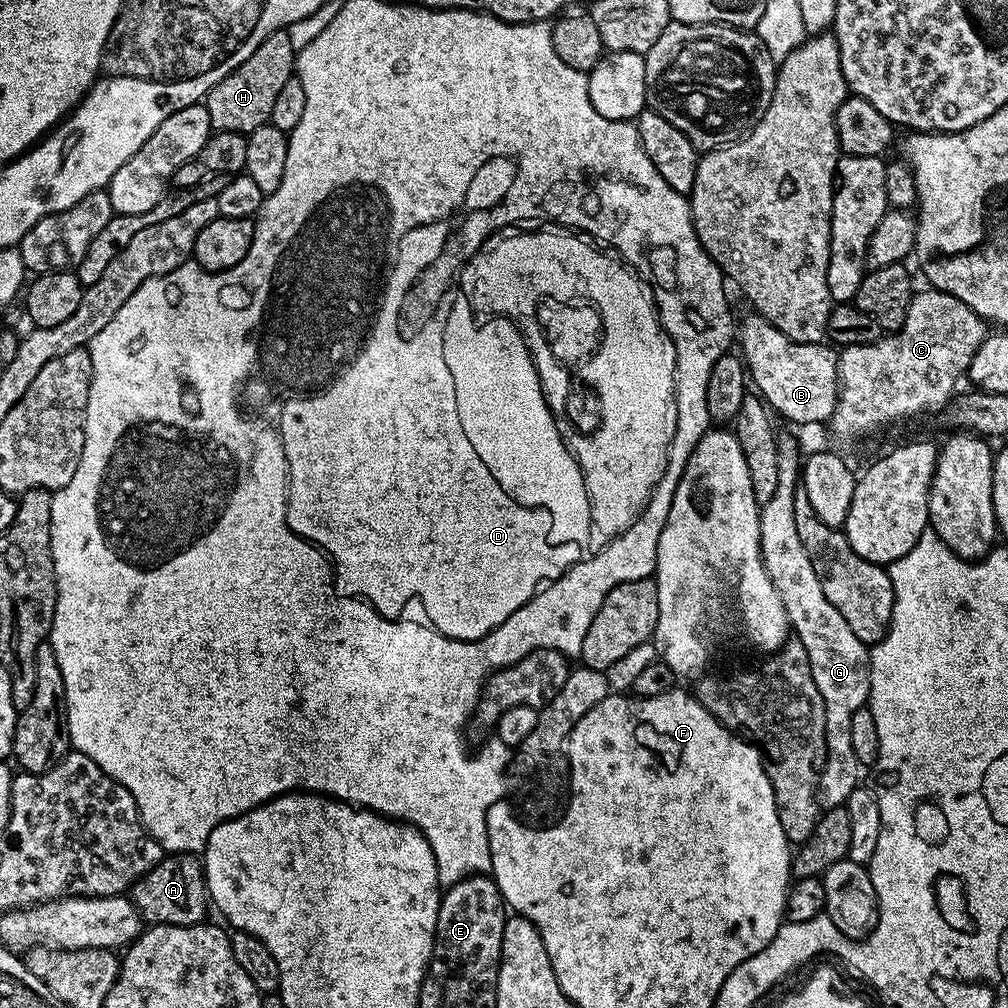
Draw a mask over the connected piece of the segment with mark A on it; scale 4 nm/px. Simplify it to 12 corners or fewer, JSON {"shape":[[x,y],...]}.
{"shape":[[168,854],[130,889],[149,925],[210,912],[204,865]]}

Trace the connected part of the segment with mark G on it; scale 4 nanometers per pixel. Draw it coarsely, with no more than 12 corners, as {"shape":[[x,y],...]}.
{"shape":[[786,442],[760,509],[760,553],[824,699],[819,795],[861,783],[850,718],[870,690],[869,645],[822,594],[798,538],[802,456]]}

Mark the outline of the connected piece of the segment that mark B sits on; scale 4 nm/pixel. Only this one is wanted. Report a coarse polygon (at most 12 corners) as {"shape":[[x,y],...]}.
{"shape":[[739,317],[751,387],[792,424],[831,421],[837,353]]}

